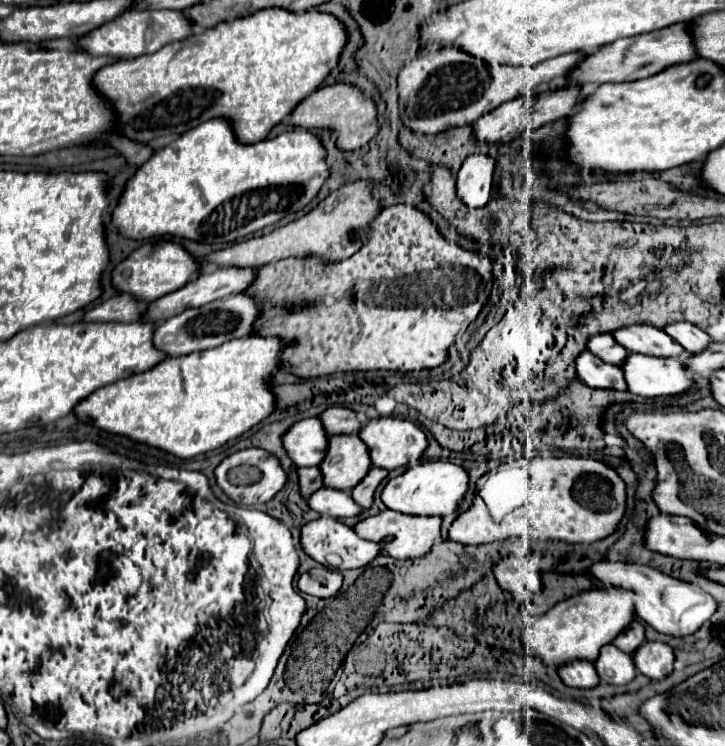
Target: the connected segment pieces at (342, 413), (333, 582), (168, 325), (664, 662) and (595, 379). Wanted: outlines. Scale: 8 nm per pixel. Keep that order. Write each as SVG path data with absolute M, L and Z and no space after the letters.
M326 408L320 416L322 426L326 428L328 436L334 434L358 434L358 430L362 428L362 422L356 418L356 412L348 410L348 408Z
M326 566L312 568L298 578L298 590L316 598L330 598L342 586L342 574Z
M232 294L222 300L208 302L200 308L190 308L178 316L168 318L166 322L154 328L154 348L166 352L166 356L184 356L208 348L216 348L232 338L250 336L252 324L258 318L258 310L254 300L244 294Z
M644 642L634 652L634 664L650 680L662 680L672 674L674 652L668 644L662 642Z
M582 352L576 358L576 376L594 388L614 388L614 390L626 390L626 384L622 380L622 370L616 366L606 364L598 356L590 352Z

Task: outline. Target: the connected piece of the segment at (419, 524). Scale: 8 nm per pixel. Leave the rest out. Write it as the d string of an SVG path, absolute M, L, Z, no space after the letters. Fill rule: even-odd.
M384 510L376 516L368 516L368 518L360 520L352 528L364 540L382 544L382 554L388 554L398 560L406 560L406 558L420 558L420 556L428 554L428 550L434 546L434 542L440 536L440 524L442 524L442 518L438 518L438 516L426 518L426 516L408 516L408 514L398 514L394 510ZM386 538L392 538L392 540L384 542Z

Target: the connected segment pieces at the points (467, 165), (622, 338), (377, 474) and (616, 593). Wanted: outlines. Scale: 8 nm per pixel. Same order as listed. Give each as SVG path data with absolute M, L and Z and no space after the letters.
M472 154L464 160L456 176L456 196L466 208L482 208L490 200L494 160L484 154Z
M630 324L612 332L614 340L628 352L640 352L646 356L680 356L684 348L672 340L664 330L650 324Z
M372 466L372 472L366 474L364 480L360 480L360 484L352 490L352 500L360 506L360 508L370 508L372 506L372 496L376 486L388 476L388 472L384 468L376 468Z
M604 588L604 590L588 590L580 592L572 598L566 598L552 606L546 614L532 618L532 622L522 632L524 648L534 650L534 654L542 660L542 664L550 668L560 668L562 664L574 660L590 660L598 658L602 646L610 644L630 622L634 614L634 600L622 588Z

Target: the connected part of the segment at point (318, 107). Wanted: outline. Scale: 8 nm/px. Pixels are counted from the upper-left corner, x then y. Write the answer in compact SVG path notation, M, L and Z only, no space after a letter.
M348 84L326 86L326 88L320 88L316 92L312 92L288 116L288 124L300 126L300 128L306 128L306 130L312 130L312 128L332 130L334 132L334 138L336 138L336 146L340 150L344 150L344 152L350 152L350 150L356 150L356 148L364 146L378 132L374 104L368 102L366 96L360 90L356 90L354 86L348 86Z

